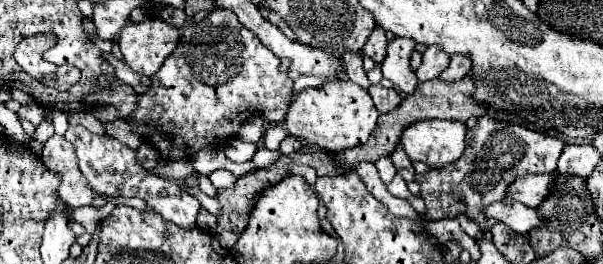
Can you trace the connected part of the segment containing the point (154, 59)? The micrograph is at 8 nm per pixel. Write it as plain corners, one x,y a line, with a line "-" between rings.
146,19
138,25
128,23
118,37
118,45
126,63
136,73
152,77
162,67
164,59
176,49
178,39
180,33
176,27
166,25
164,21

